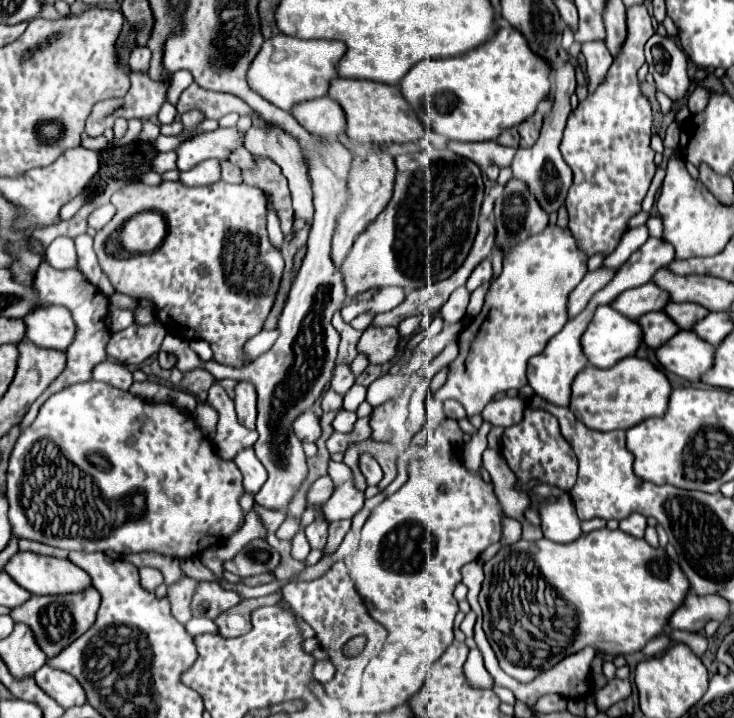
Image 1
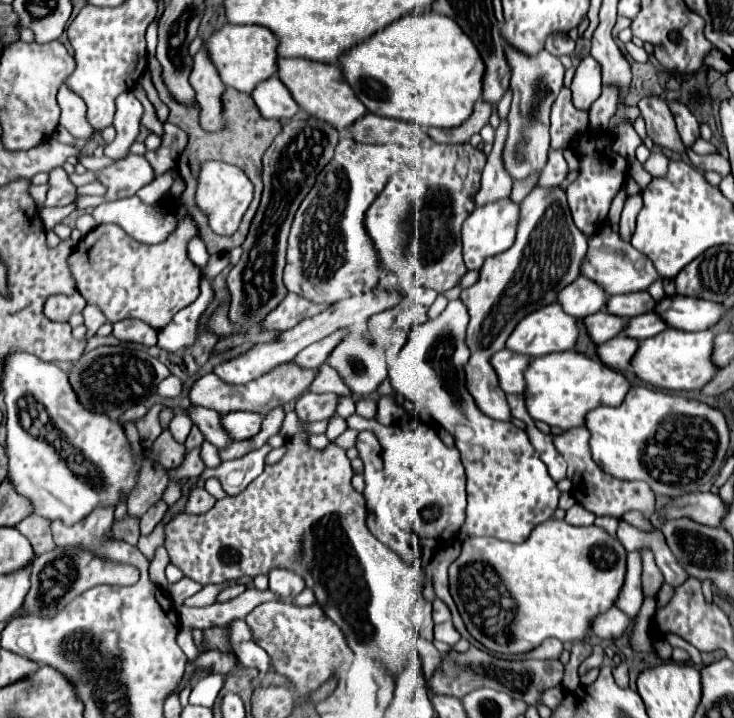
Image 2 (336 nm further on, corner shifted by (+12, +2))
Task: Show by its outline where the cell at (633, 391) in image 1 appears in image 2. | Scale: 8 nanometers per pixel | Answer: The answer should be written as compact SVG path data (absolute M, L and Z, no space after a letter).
M568 350L532 358L528 372L524 372L524 380L524 400L528 414L534 420L546 422L548 426L560 426L562 430L582 426L582 418L598 406L618 406L630 388L628 380L620 372L608 368L596 358L582 354L570 356Z

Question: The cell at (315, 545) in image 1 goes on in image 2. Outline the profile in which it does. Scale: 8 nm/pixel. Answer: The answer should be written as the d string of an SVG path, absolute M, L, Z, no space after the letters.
M272 570L268 574L268 588L280 598L294 598L304 590L304 580L290 570Z

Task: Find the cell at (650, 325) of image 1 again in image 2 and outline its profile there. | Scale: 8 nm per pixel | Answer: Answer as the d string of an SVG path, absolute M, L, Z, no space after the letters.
M600 310L596 314L586 316L584 326L586 326L586 332L592 338L592 342L602 344L602 342L618 336L624 330L626 320L620 318L620 316L614 316L614 314L608 314L608 312Z

